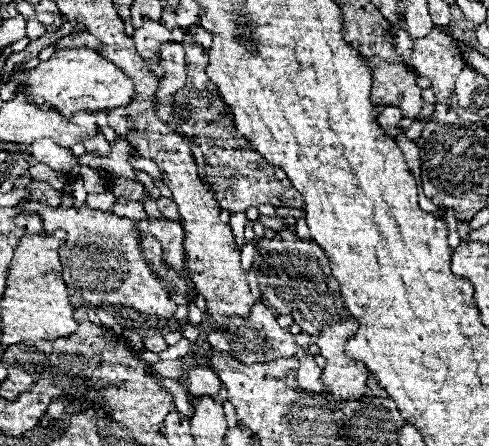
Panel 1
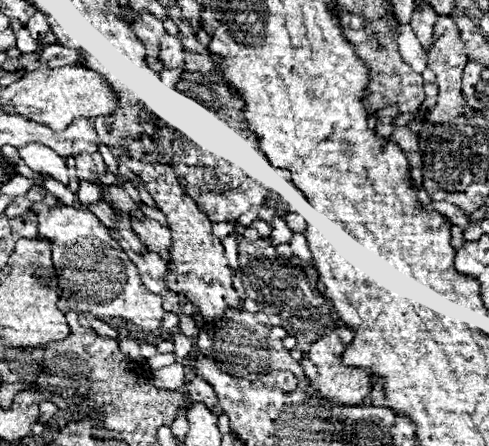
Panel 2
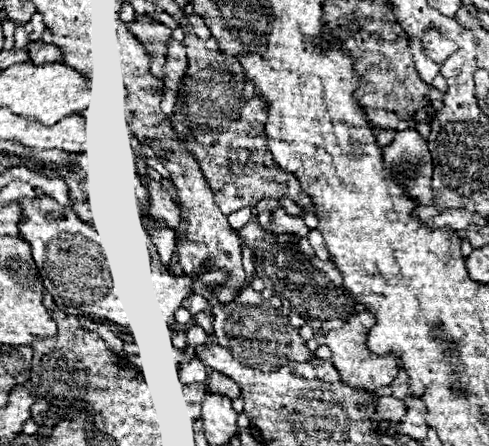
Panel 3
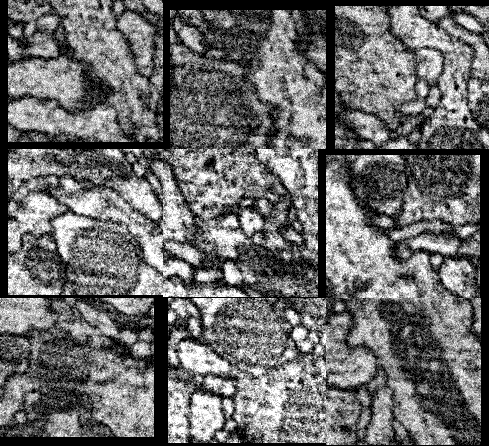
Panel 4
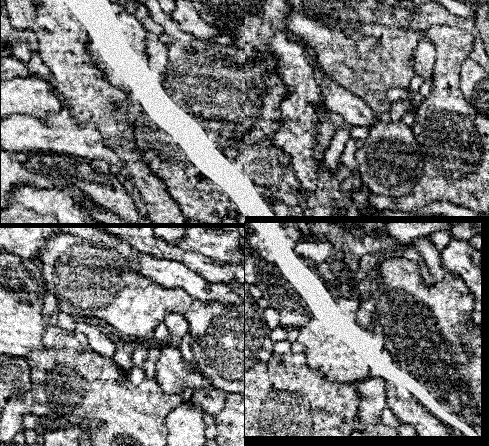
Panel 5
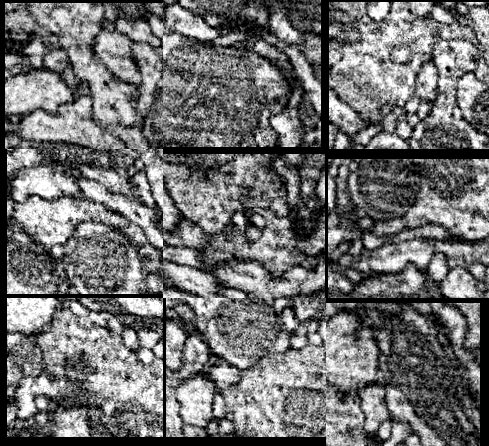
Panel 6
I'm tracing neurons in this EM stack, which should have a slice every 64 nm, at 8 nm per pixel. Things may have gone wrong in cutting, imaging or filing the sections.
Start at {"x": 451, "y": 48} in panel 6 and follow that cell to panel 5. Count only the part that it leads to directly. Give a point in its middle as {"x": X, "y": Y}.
{"x": 466, "y": 163}

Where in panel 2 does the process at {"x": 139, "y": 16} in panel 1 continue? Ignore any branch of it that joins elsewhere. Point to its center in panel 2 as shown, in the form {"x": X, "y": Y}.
{"x": 140, "y": 0}

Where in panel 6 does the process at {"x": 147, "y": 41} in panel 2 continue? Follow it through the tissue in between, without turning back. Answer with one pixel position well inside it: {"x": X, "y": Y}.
{"x": 113, "y": 49}

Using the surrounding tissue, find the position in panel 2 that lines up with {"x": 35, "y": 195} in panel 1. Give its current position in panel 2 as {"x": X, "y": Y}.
{"x": 30, "y": 202}

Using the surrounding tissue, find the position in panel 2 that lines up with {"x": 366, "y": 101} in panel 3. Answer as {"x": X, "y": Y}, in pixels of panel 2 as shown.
{"x": 358, "y": 98}

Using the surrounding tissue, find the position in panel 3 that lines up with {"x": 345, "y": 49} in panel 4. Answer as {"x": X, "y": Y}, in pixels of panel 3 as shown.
{"x": 347, "y": 42}

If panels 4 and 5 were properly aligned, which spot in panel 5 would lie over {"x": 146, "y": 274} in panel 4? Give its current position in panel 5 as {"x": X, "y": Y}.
{"x": 134, "y": 284}

